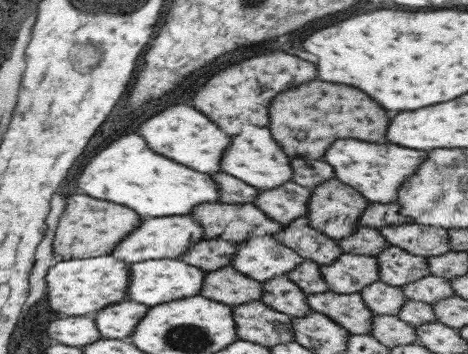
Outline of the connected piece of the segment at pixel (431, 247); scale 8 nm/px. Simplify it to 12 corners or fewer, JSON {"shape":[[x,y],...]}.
{"shape":[[408,222],[380,228],[390,246],[415,256],[449,251],[444,228]]}

